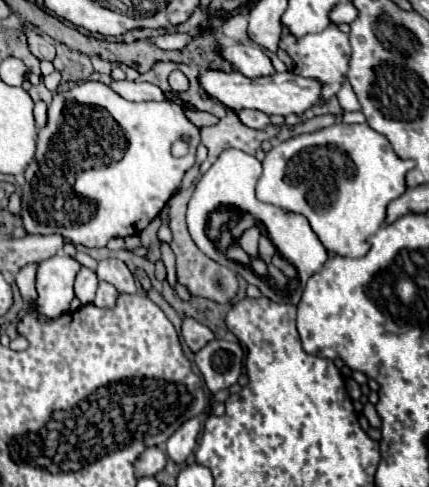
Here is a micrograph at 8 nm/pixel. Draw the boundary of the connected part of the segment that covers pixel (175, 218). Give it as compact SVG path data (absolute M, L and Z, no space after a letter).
M188 188L186 192L182 192L182 194L178 194L178 196L174 196L170 200L170 230L172 230L172 242L170 242L170 246L172 246L172 250L176 254L178 278L180 278L182 284L188 286L190 294L198 294L198 296L210 298L214 302L230 302L234 298L234 294L238 292L236 274L230 268L226 268L226 266L210 260L204 252L200 252L198 246L194 244L194 240L188 234L184 214L186 214L186 206L188 206L188 200L190 200L192 192L194 192L194 188Z

